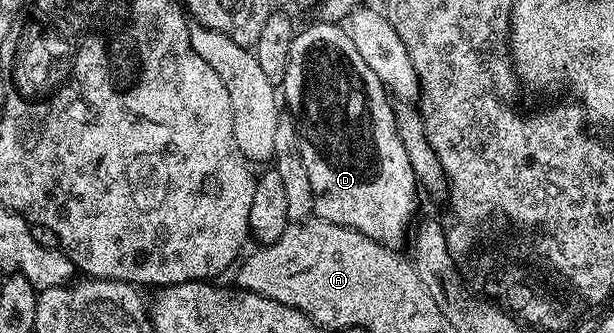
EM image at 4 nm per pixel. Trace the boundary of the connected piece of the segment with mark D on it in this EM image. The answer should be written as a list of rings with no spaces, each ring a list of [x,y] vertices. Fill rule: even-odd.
[[[314,22],[313,27],[309,27],[306,31],[298,30],[293,36],[293,44],[291,45],[291,57],[287,61],[287,73],[285,74],[285,81],[283,84],[283,103],[287,106],[288,114],[293,116],[293,124],[297,130],[297,136],[299,137],[299,153],[303,153],[303,166],[307,168],[307,177],[311,177],[311,193],[313,194],[313,215],[318,219],[324,219],[327,223],[334,223],[340,227],[350,227],[355,229],[359,233],[363,233],[367,237],[372,239],[378,239],[385,247],[390,249],[400,248],[400,243],[404,241],[405,234],[410,234],[411,225],[409,222],[413,219],[413,214],[417,211],[417,191],[419,195],[419,184],[417,182],[417,175],[411,169],[411,160],[407,158],[407,149],[403,149],[403,141],[399,141],[399,129],[395,125],[395,113],[393,112],[393,103],[391,102],[390,92],[379,81],[379,77],[375,77],[375,69],[371,69],[371,65],[367,65],[367,61],[363,61],[363,57],[359,54],[359,49],[355,49],[355,45],[351,42],[351,37],[345,32],[344,26],[335,23],[319,23]]]

